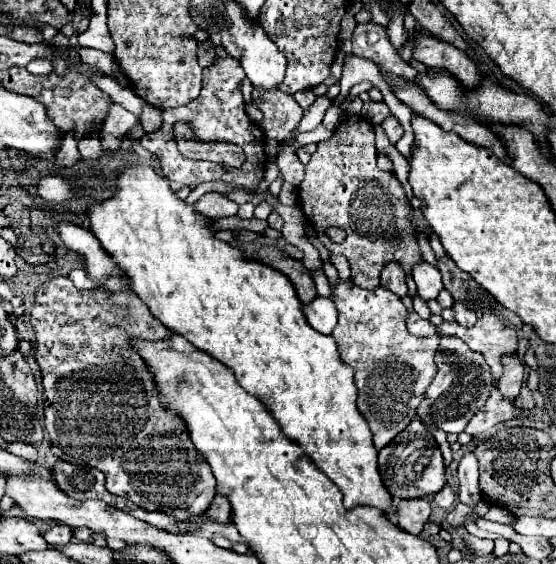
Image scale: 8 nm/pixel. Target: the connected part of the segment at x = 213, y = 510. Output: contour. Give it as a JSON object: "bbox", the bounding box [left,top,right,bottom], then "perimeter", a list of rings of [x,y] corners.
{"bbox":[206,495,228,523],"perimeter":[[[216,495],[212,507],[208,507],[206,515],[212,519],[218,519],[220,523],[228,523],[228,503],[224,503],[224,499],[220,499],[220,495]]]}

